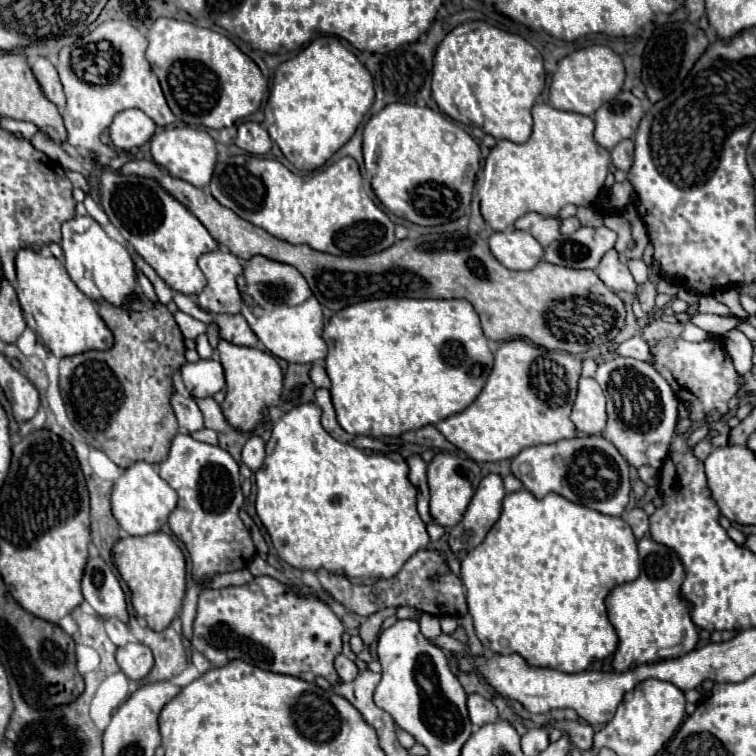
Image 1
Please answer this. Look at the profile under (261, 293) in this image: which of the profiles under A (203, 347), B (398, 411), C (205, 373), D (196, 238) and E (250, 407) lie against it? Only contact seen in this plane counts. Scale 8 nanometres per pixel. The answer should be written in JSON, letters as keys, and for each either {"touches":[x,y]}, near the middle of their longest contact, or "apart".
{"A":"apart","B":{"touches":[324,340]},"C":"apart","D":"apart","E":{"touches":[270,353]}}

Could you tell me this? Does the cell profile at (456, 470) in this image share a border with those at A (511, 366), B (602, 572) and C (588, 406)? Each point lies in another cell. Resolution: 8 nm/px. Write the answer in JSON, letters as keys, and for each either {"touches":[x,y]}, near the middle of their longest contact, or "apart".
{"A":{"touches":[472,458]},"B":"apart","C":"apart"}

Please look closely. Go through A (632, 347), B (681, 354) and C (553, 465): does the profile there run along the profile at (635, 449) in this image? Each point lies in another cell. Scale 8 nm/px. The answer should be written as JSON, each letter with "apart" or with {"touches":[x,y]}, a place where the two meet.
{"A":{"touches":[634,357]},"B":{"touches":[666,381]},"C":{"touches":[616,449]}}

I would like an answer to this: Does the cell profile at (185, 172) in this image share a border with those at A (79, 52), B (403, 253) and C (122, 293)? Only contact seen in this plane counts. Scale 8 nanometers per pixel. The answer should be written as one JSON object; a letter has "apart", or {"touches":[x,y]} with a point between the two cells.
{"A":{"touches":[166,126]},"B":{"touches":[174,176]},"C":"apart"}

